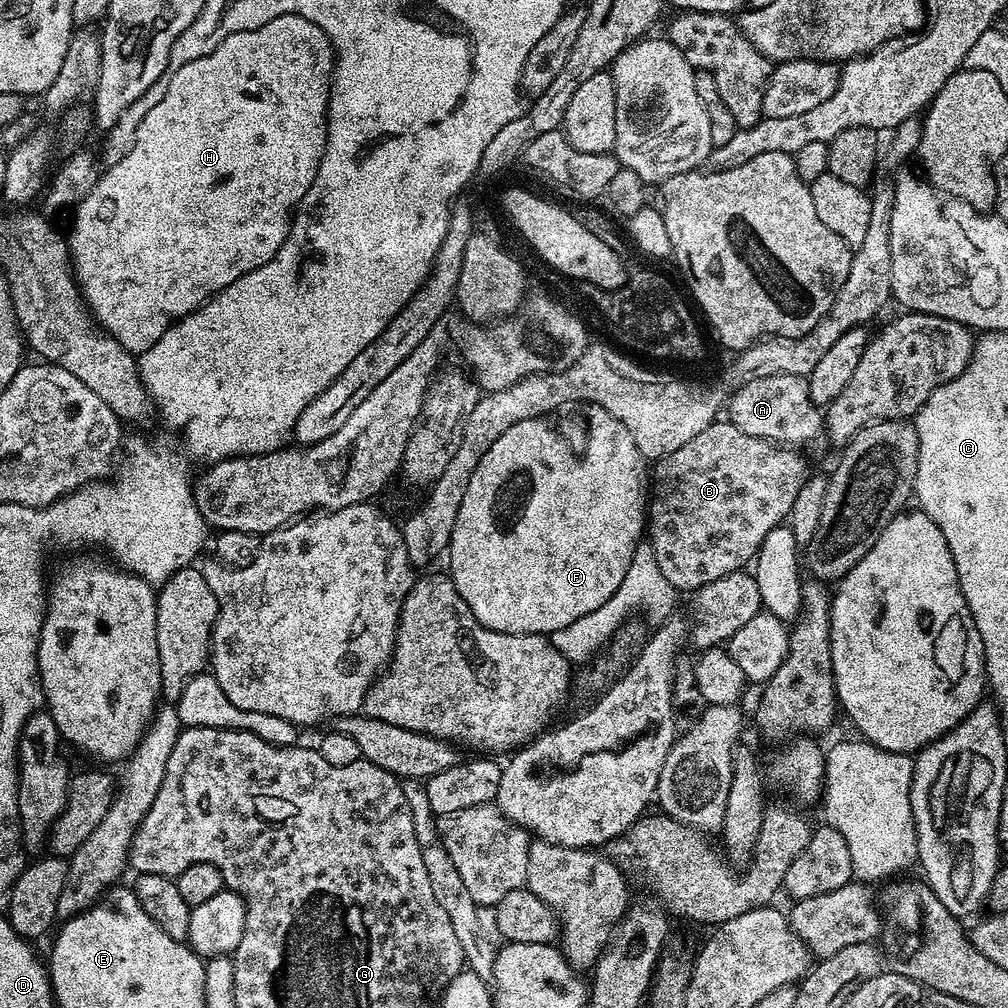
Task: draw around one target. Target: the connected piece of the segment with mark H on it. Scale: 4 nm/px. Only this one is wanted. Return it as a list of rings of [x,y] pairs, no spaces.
[[[282,14],[268,19],[266,26],[258,26],[254,30],[242,30],[238,34],[230,34],[220,43],[210,54],[206,54],[202,58],[194,58],[194,62],[186,62],[186,66],[182,66],[182,70],[171,73],[168,76],[168,88],[162,94],[162,98],[158,102],[158,106],[154,106],[147,114],[140,119],[136,131],[131,133],[130,140],[132,145],[127,145],[126,151],[121,155],[120,161],[116,164],[108,164],[105,172],[100,177],[95,177],[94,183],[89,187],[88,193],[84,195],[78,203],[74,205],[74,213],[76,217],[72,220],[72,236],[67,237],[68,251],[70,259],[74,265],[74,275],[76,283],[80,285],[80,294],[84,297],[84,302],[88,306],[88,311],[92,313],[97,324],[108,335],[113,336],[126,351],[139,354],[150,350],[150,346],[154,346],[154,342],[158,342],[158,338],[162,338],[162,334],[166,334],[166,330],[172,327],[177,320],[181,320],[183,316],[189,316],[196,309],[201,308],[207,300],[212,299],[216,293],[221,292],[226,286],[230,286],[238,278],[242,278],[246,274],[250,274],[254,270],[258,270],[266,262],[270,262],[277,254],[278,250],[286,242],[288,231],[292,229],[292,221],[294,213],[297,211],[299,202],[306,193],[308,188],[314,182],[318,166],[324,157],[324,147],[328,141],[328,95],[332,89],[332,70],[334,67],[334,53],[332,43],[328,40],[328,36],[318,26],[314,26],[314,22],[310,22],[306,18],[302,18],[298,14]]]

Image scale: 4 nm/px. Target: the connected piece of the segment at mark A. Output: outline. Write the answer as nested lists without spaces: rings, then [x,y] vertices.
[[[774,374],[766,378],[754,378],[743,381],[741,388],[732,396],[732,405],[727,405],[730,423],[738,426],[746,434],[754,438],[770,440],[773,444],[799,449],[800,444],[808,444],[811,440],[821,439],[825,431],[821,405],[810,398],[810,390],[805,377],[794,374]]]

